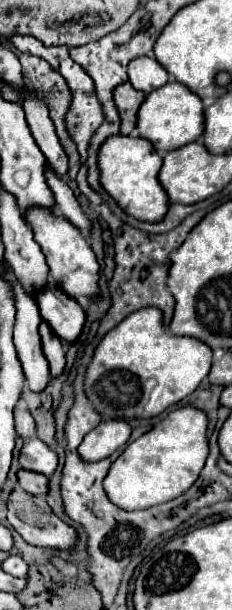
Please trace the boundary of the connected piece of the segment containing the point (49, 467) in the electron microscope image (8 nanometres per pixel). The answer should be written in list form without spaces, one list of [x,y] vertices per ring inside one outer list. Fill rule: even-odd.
[[[33,438],[27,440],[25,446],[21,448],[19,464],[23,470],[33,470],[51,478],[59,466],[59,458],[47,444],[43,444],[39,438]]]

